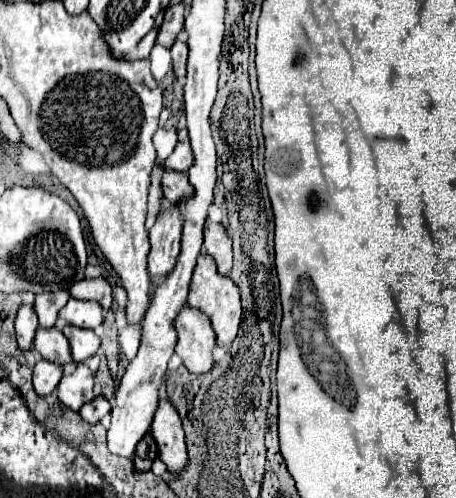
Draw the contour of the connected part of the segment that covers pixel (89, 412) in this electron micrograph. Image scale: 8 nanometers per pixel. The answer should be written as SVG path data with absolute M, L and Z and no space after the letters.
M96 397L94 401L90 401L88 405L84 405L82 409L80 409L80 415L82 415L82 419L86 421L86 423L98 423L104 415L108 415L110 413L110 403L104 399L104 397Z

